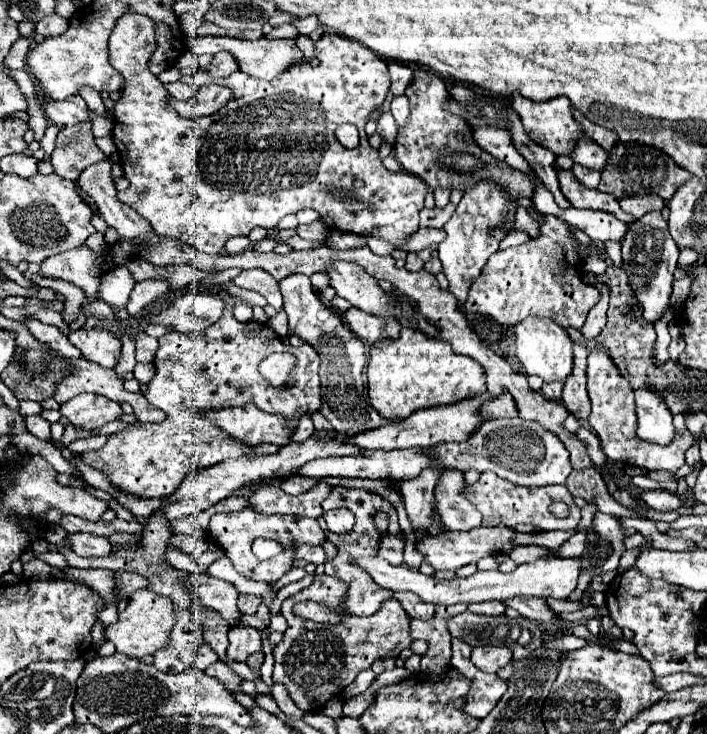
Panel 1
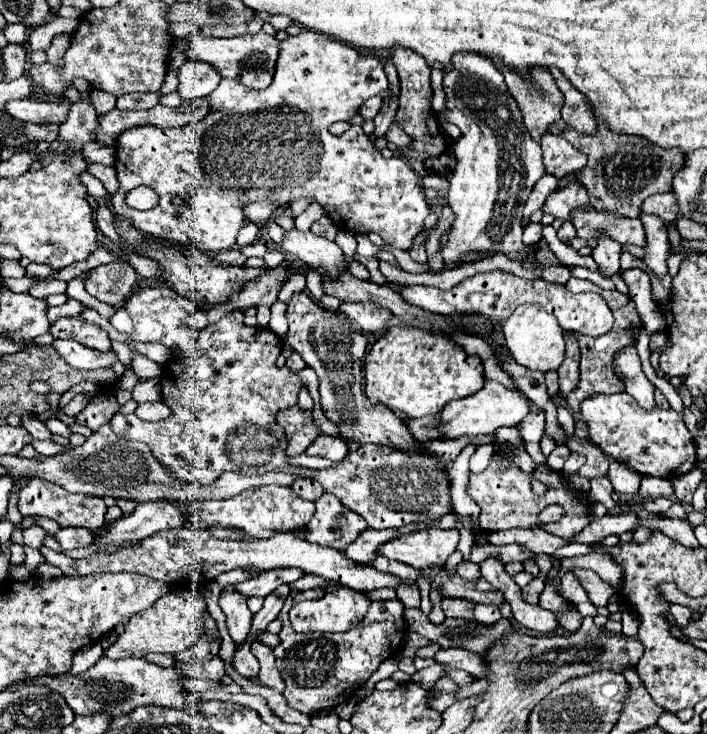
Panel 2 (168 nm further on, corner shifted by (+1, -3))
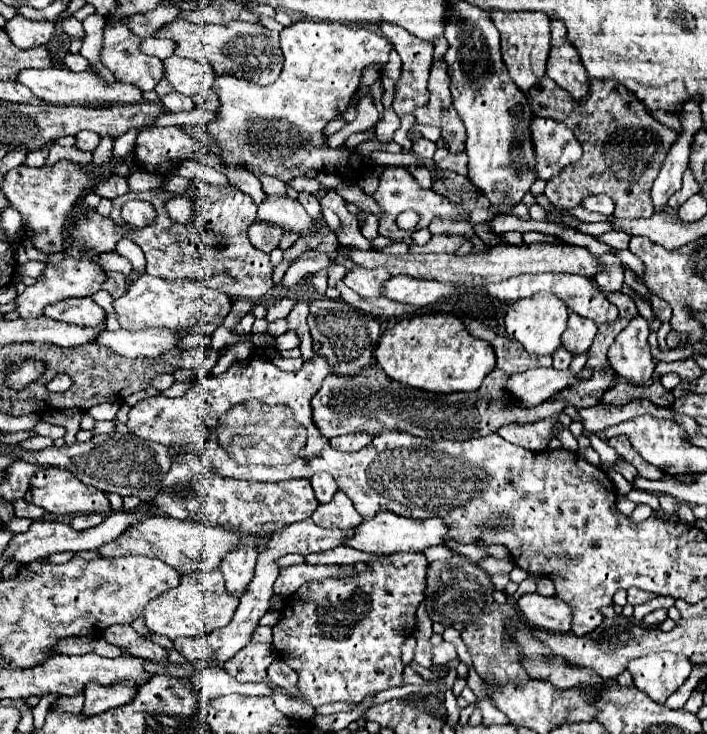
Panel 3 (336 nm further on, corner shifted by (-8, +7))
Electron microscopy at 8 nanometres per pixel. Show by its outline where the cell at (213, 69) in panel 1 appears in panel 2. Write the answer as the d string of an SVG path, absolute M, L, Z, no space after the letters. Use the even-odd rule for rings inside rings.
M187 61L179 69L179 93L185 101L193 101L197 97L207 97L221 81L221 75L215 67L203 61Z

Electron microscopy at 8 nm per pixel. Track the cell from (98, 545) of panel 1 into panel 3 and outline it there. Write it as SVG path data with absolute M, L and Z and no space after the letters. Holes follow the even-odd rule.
M86 513L86 515L74 515L70 519L70 525L78 531L84 531L84 529L90 529L94 525L100 525L106 517L104 515L98 515L98 513Z

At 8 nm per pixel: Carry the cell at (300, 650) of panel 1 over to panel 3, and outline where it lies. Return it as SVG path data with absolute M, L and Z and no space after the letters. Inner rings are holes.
M424 553L380 555L378 561L368 563L368 571L364 573L348 579L308 581L288 597L280 621L272 627L272 647L298 673L296 687L308 705L318 707L334 701L354 705L380 691L404 685L400 647L412 627L416 627L416 609L422 603L422 589L426 587L426 565Z

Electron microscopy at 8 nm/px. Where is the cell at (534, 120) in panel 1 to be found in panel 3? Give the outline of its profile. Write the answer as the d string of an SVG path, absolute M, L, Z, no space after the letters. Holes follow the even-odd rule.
M494 11L492 21L500 31L502 59L508 67L508 73L512 81L518 85L518 89L522 93L528 93L534 81L546 75L546 61L550 53L550 17L542 11L516 11L516 13Z

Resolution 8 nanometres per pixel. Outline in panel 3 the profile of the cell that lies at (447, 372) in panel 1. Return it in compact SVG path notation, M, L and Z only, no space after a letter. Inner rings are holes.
M444 313L414 315L396 323L380 337L376 359L390 379L432 393L474 393L496 367L492 345L470 335L462 319Z

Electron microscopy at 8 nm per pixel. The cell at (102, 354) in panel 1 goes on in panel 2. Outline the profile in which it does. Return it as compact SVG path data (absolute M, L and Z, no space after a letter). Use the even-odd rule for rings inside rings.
M63 317L51 325L55 339L73 339L95 351L111 351L111 339L107 331L83 321L81 317Z

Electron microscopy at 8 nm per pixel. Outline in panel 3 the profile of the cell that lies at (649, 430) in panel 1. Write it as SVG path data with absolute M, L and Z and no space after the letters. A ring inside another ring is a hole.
M636 315L622 329L622 333L618 333L614 345L608 351L610 367L618 375L634 383L650 381L654 371L654 361L650 355L648 335L650 335L650 325L642 315Z

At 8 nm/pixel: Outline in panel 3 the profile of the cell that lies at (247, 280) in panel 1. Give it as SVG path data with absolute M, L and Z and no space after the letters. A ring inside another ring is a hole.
M192 179L190 191L186 193L170 193L164 187L158 187L146 193L126 193L122 197L116 197L110 213L114 221L122 223L120 207L130 199L150 201L158 209L158 221L132 235L134 243L138 243L146 255L148 275L166 279L198 277L208 287L218 289L232 299L252 299L252 301L262 299L274 287L272 281L274 265L270 263L270 255L254 249L248 239L248 227L256 221L256 205L250 195L230 185L216 187L208 185L202 179ZM178 195L194 201L194 217L186 225L172 221L164 207L170 197Z

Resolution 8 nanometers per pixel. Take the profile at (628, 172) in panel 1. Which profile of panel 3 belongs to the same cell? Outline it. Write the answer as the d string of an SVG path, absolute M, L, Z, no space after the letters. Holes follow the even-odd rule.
M542 77L534 87L530 87L526 97L534 115L564 121L574 131L584 149L580 161L568 165L560 175L546 181L544 195L554 207L574 209L586 197L606 193L616 203L614 215L618 219L654 215L650 189L666 153L670 151L670 145L678 137L674 129L664 127L654 117L650 117L642 101L630 95L628 89L618 81L590 77L588 93L576 101L554 81L550 81L550 77Z

